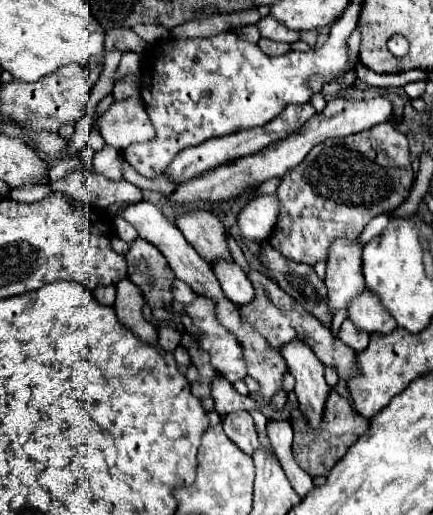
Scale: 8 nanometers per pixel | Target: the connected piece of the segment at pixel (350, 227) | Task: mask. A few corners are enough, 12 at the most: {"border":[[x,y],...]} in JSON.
{"border":[[390,123],[322,141],[276,191],[268,241],[326,263],[408,197]]}

